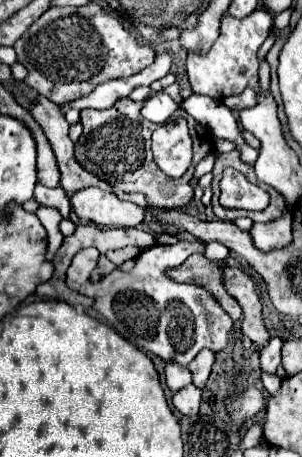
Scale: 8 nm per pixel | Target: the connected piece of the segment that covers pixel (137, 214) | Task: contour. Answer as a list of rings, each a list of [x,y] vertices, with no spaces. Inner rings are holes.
[[[87,187],[71,195],[71,205],[83,223],[103,227],[135,227],[145,219],[145,207],[119,199],[111,191]]]

